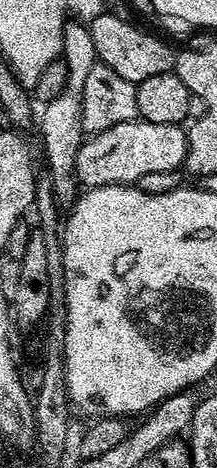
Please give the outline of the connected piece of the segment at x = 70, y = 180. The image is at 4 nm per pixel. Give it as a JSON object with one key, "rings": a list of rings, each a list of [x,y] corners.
{"rings":[[[69,20],[62,32],[62,60],[68,69],[68,83],[54,100],[43,103],[44,115],[40,118],[40,142],[44,145],[44,158],[48,161],[47,177],[51,178],[53,194],[59,205],[71,207],[78,197],[76,181],[76,156],[85,140],[84,117],[82,116],[82,88],[86,88],[86,75],[98,65],[94,52],[94,40],[90,40],[87,25],[80,20]]]}

